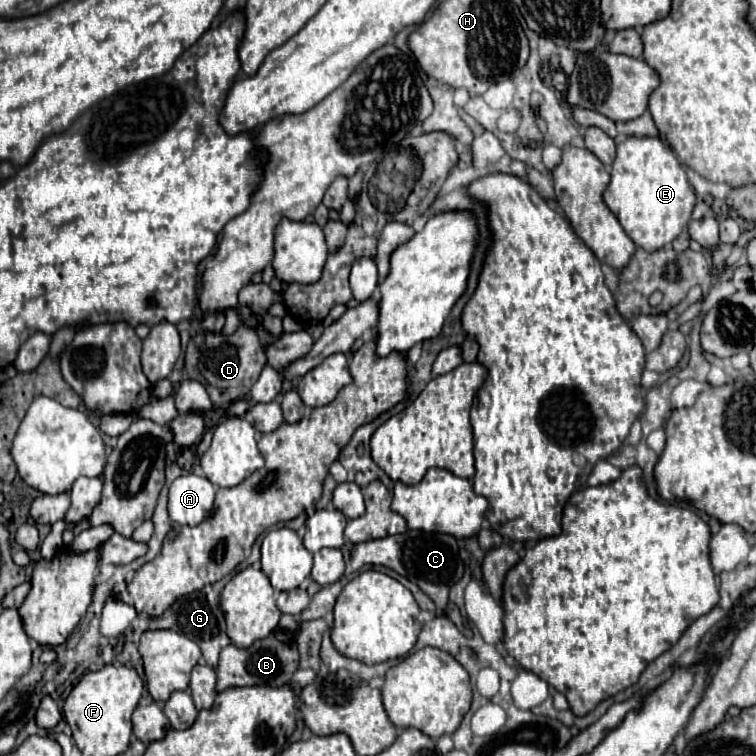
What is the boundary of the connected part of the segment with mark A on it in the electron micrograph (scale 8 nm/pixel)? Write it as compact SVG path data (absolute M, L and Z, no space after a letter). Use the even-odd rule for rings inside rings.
M193 472L181 474L169 488L169 518L177 524L197 526L213 508L215 486Z

